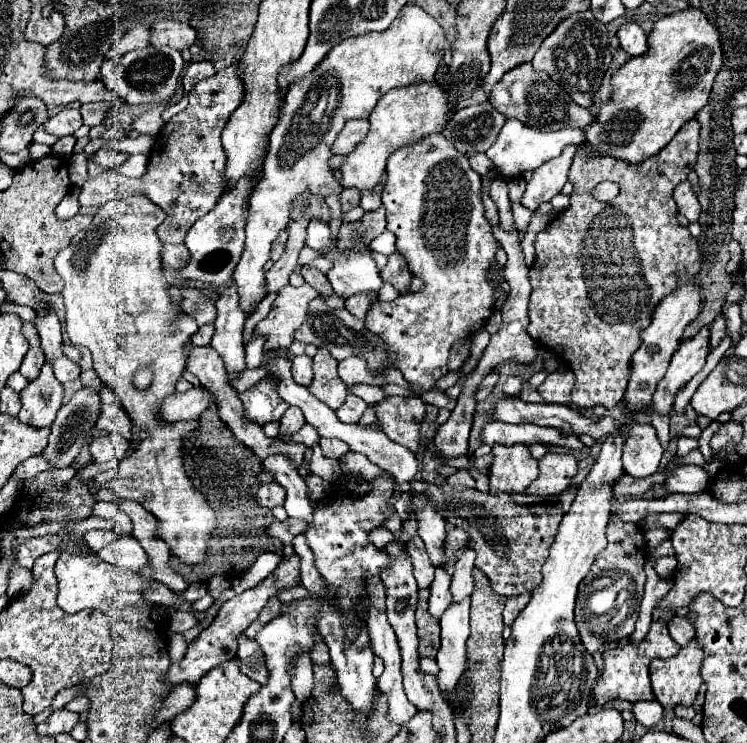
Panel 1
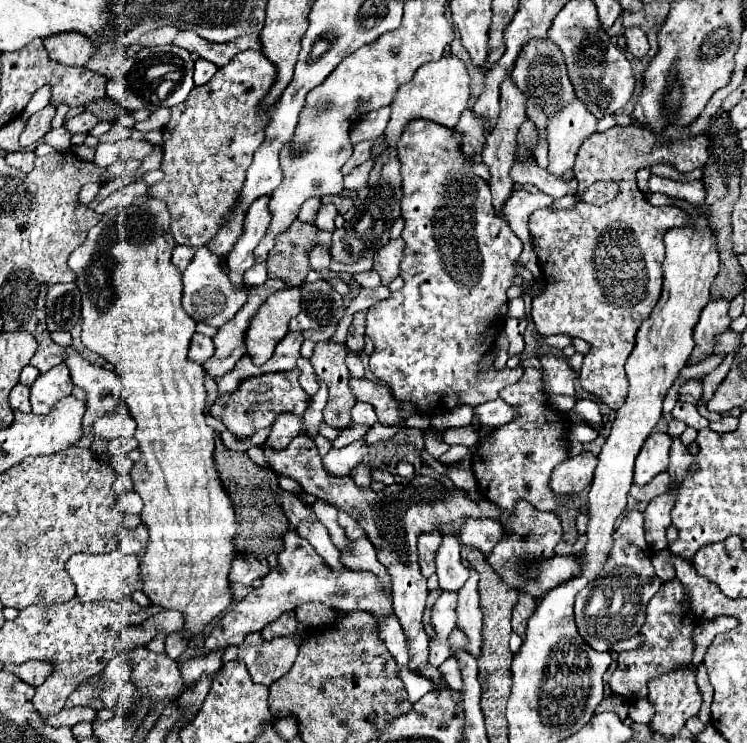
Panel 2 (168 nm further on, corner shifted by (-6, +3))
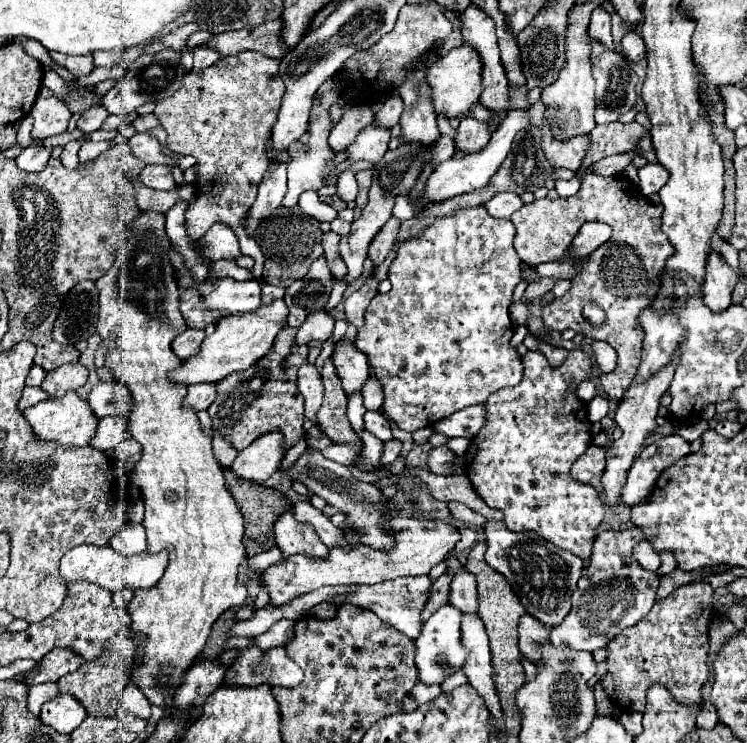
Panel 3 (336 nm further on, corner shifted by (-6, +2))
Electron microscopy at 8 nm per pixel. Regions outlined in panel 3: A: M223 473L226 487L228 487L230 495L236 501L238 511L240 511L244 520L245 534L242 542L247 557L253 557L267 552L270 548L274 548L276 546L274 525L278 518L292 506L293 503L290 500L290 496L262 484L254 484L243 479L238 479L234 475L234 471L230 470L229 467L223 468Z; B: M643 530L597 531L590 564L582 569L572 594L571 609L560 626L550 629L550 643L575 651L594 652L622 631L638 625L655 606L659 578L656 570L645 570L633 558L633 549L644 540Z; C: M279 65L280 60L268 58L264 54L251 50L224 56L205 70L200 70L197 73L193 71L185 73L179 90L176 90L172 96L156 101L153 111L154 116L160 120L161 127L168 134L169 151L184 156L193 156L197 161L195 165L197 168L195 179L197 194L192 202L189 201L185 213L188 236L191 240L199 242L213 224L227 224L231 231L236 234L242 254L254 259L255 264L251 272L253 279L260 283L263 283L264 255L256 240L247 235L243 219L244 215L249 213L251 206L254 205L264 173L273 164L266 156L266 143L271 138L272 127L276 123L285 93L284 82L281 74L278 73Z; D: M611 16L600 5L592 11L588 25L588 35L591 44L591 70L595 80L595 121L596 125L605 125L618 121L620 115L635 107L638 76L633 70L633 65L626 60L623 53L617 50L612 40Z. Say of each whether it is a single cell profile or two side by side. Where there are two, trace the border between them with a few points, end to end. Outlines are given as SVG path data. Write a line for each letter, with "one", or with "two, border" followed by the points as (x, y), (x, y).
A: one
B: one
C: one
D: two, border (589, 39), (600, 41), (610, 49), (616, 50)

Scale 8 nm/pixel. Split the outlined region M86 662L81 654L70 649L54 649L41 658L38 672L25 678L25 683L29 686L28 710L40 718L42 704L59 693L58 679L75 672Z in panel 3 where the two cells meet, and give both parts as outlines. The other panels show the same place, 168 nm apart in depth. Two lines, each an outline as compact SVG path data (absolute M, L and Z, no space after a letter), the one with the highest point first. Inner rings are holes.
M54 649L38 662L39 670L25 678L29 687L37 684L57 683L62 678L78 670L86 659L70 649Z
M57 683L37 684L29 687L27 697L28 710L34 716L41 717L41 708L44 702L54 698L59 693Z

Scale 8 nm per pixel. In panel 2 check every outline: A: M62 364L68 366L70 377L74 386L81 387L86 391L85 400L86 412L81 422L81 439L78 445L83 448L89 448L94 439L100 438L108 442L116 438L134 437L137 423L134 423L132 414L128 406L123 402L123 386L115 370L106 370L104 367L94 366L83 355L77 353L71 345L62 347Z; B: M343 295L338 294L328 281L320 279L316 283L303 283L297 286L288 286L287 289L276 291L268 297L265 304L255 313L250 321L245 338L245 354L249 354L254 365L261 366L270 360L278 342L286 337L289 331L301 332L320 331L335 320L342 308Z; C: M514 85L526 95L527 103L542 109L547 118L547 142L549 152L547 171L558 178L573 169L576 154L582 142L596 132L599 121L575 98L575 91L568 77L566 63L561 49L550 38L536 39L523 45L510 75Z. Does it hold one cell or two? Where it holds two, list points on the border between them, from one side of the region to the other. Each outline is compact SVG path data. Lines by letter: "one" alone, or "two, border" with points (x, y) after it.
A: two, border (121, 399), (114, 408), (107, 411), (93, 423), (88, 433), (81, 436)
B: two, border (303, 284), (300, 310), (289, 322), (289, 330)
C: two, border (575, 98), (567, 101), (553, 116), (547, 119)

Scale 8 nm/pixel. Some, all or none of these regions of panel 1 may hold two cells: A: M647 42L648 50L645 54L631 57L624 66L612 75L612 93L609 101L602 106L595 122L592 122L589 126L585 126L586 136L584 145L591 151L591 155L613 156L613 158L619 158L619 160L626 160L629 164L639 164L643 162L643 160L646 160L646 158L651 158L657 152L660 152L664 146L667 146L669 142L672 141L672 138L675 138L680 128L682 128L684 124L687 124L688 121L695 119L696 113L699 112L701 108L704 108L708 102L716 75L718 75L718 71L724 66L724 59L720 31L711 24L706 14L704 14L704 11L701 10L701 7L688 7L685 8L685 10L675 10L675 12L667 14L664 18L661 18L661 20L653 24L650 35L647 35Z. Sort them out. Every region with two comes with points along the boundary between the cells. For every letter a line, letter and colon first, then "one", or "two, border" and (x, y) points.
A: one

